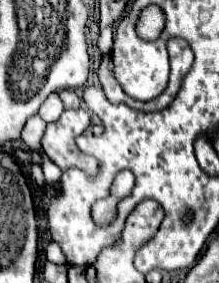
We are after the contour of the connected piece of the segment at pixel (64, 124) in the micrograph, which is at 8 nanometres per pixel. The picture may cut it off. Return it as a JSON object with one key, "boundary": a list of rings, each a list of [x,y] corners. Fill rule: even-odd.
{"boundary":[[[85,109],[63,111],[55,123],[47,125],[43,137],[43,149],[51,157],[51,161],[59,167],[75,165],[87,173],[97,169],[97,163],[92,156],[82,153],[75,145],[75,137],[81,135],[89,127],[91,119]],[[76,157],[76,161],[75,161]]]}

